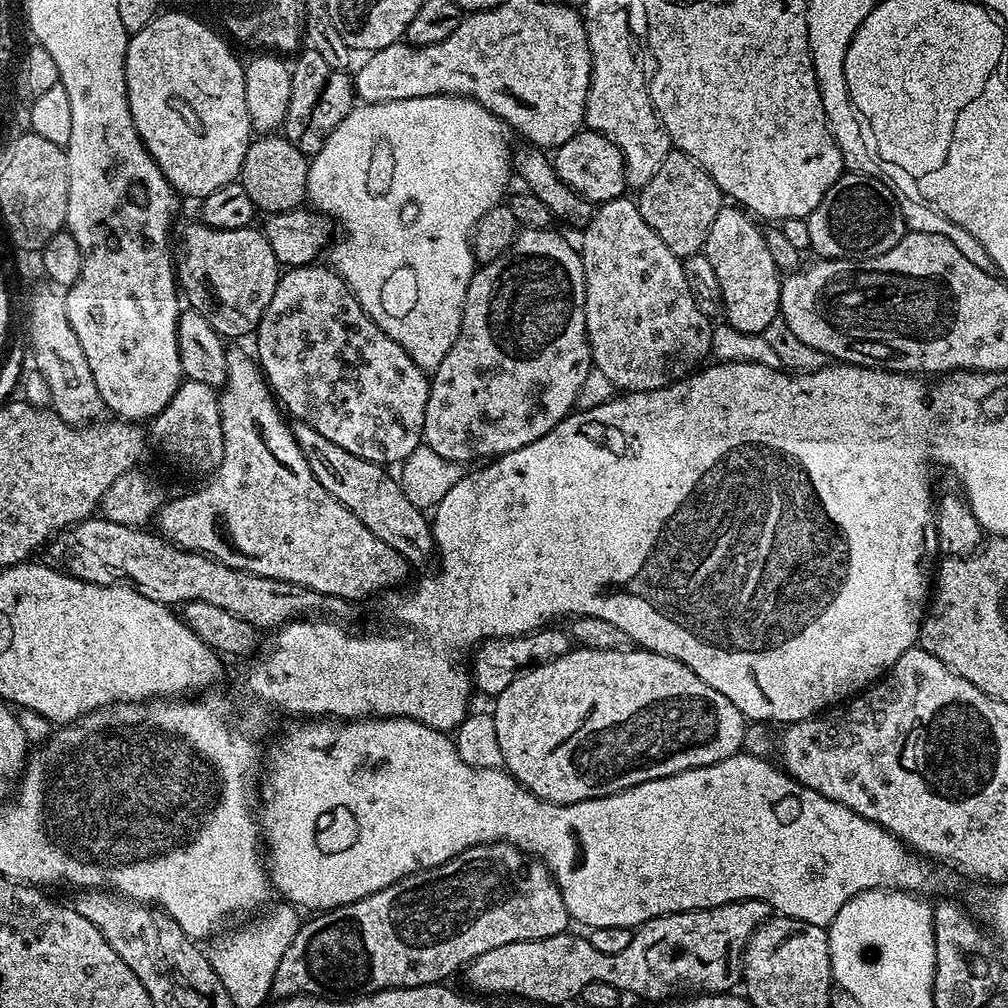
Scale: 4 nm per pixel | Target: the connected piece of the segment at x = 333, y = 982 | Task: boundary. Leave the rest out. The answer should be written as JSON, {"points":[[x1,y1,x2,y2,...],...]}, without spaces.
{"points":[[475,844,462,854,450,858,444,864,433,868,425,868,423,872,415,872,358,902,343,904,341,908,329,908,311,917,313,920,305,919,300,925,298,934,294,934,294,942,282,954,282,962,278,962,278,970,274,974,272,983,272,996,276,998,287,998,290,996,317,996,319,1000,354,1000,358,996,372,996,375,992,381,992,387,988,417,988,427,984,438,984,447,981,447,976,452,976,463,970,468,963,486,950,495,950,498,946,506,946,510,942,530,942,550,938,554,934,562,934,569,931,570,917,566,910,566,902,562,902,562,894,556,885,556,878,552,871,546,867,539,858,530,856,520,848,512,844]]}

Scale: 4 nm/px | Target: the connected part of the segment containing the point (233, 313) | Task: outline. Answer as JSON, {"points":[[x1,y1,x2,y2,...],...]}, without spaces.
{"points":[[207,222,192,224,184,232,184,245,178,248,178,284,187,307,193,312,201,312,216,333,225,338,251,337,255,333,262,322,262,314,266,314,266,306,270,306,270,298,274,298,281,275,282,266,276,260,267,235,261,229,259,232,256,226,211,228]]}

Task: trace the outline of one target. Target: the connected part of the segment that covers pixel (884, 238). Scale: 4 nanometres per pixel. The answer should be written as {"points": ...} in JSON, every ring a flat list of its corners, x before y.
{"points":[[845,171,806,218,811,251,826,260,865,260,894,250,906,231,895,198,893,189,879,175]]}

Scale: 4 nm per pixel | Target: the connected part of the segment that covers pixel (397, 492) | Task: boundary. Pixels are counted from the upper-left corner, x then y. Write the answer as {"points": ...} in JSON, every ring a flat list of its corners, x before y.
{"points":[[299,422,291,425,298,450,302,450,302,458,306,458,306,466,322,482,322,486,331,496,338,498,374,538,382,538,386,546,398,550,409,565,424,564,433,559,432,526,429,517,402,490,399,479,395,475,387,476,385,469,366,458,358,458,358,454,350,454,350,450,342,450,342,446,330,442,330,438,318,434,314,426]]}

